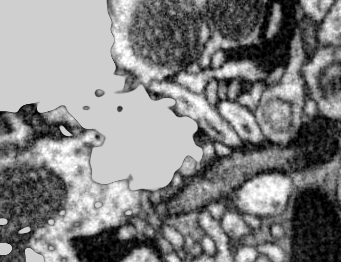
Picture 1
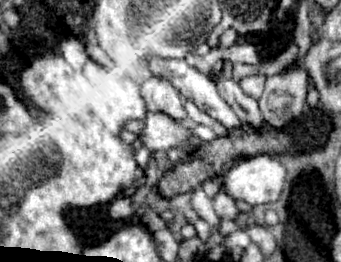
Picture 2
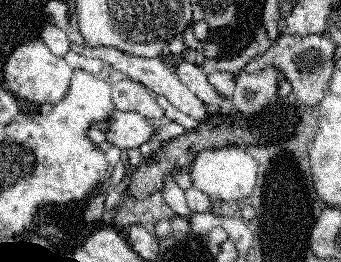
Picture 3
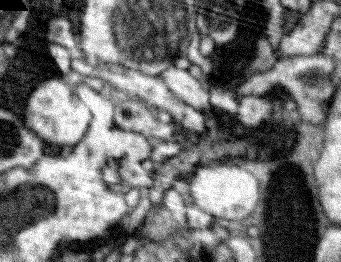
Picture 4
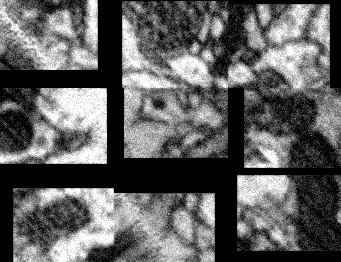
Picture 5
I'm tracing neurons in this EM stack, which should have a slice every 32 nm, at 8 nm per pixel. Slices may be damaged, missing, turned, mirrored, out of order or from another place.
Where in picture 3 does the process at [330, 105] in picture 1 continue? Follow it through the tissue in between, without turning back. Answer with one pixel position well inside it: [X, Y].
[306, 62]

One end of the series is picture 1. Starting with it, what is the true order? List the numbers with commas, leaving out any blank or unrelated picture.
1, 2, 3, 4, 5

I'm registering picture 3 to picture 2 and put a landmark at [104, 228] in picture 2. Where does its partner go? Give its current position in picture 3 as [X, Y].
[81, 228]

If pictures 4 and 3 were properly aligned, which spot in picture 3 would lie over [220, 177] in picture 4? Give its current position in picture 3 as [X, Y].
[216, 158]

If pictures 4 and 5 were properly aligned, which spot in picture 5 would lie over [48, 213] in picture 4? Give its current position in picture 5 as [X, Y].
[81, 226]

